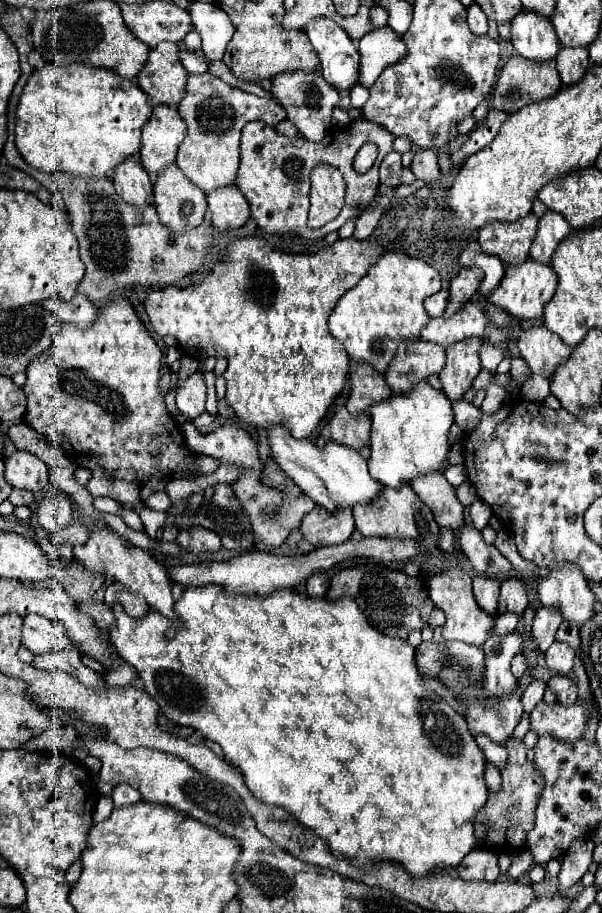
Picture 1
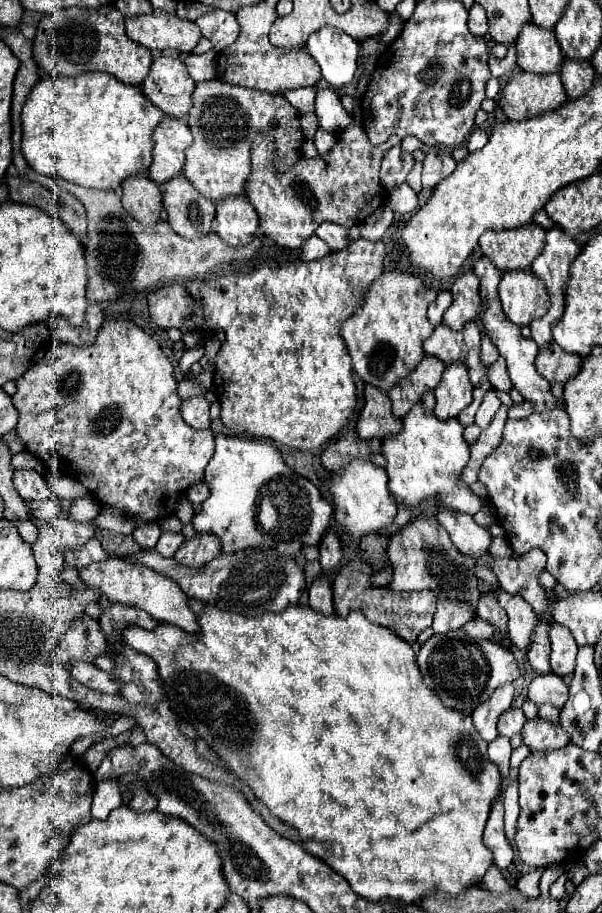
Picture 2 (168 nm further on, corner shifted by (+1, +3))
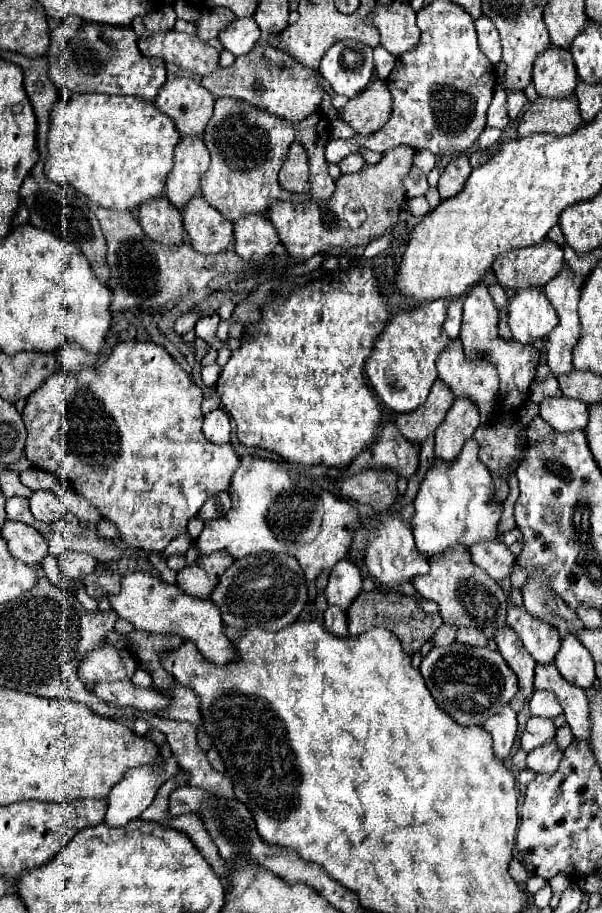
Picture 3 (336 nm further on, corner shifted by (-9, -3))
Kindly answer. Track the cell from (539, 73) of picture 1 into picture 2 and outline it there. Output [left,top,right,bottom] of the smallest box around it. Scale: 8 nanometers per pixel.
[498,69,568,121]

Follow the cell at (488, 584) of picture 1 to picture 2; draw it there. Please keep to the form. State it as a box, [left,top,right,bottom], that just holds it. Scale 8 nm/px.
[476,593,508,637]

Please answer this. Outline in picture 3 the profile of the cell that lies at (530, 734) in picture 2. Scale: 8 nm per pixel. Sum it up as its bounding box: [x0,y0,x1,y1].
[526,739,562,773]

